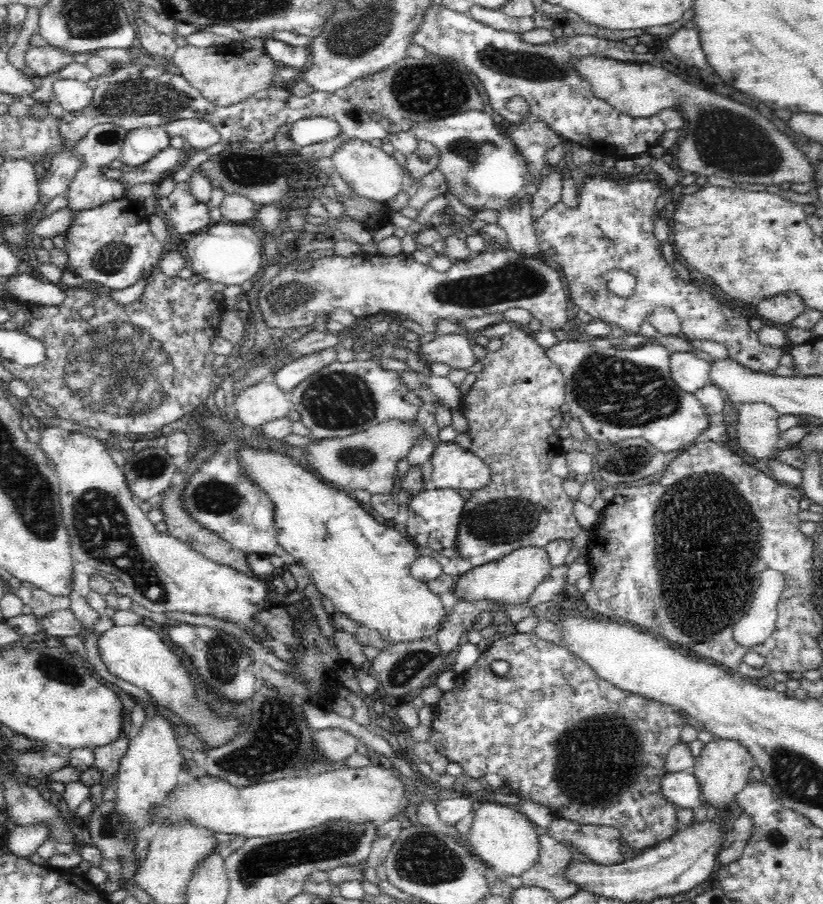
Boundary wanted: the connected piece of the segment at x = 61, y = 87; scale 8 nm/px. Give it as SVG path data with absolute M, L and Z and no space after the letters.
M57 78L53 82L52 97L63 106L66 114L81 113L91 103L92 95L92 88L78 79Z

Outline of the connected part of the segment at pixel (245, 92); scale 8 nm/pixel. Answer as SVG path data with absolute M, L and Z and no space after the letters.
M238 41L228 45L198 48L188 44L177 47L170 60L180 69L181 75L208 101L218 106L226 107L236 102L242 102L250 98L254 92L266 90L274 86L273 80L277 80L278 67L274 59L264 49L245 49Z

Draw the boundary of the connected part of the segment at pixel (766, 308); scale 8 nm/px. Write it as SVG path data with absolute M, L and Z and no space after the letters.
M784 293L770 300L763 300L756 305L756 308L756 316L764 323L784 328L790 326L792 320L806 310L801 297L794 293Z

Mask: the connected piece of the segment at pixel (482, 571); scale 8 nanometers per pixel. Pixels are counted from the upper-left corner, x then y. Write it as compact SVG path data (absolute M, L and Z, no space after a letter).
M522 546L494 562L473 567L457 578L452 594L457 600L495 600L505 604L522 604L548 576L552 568L544 546Z

